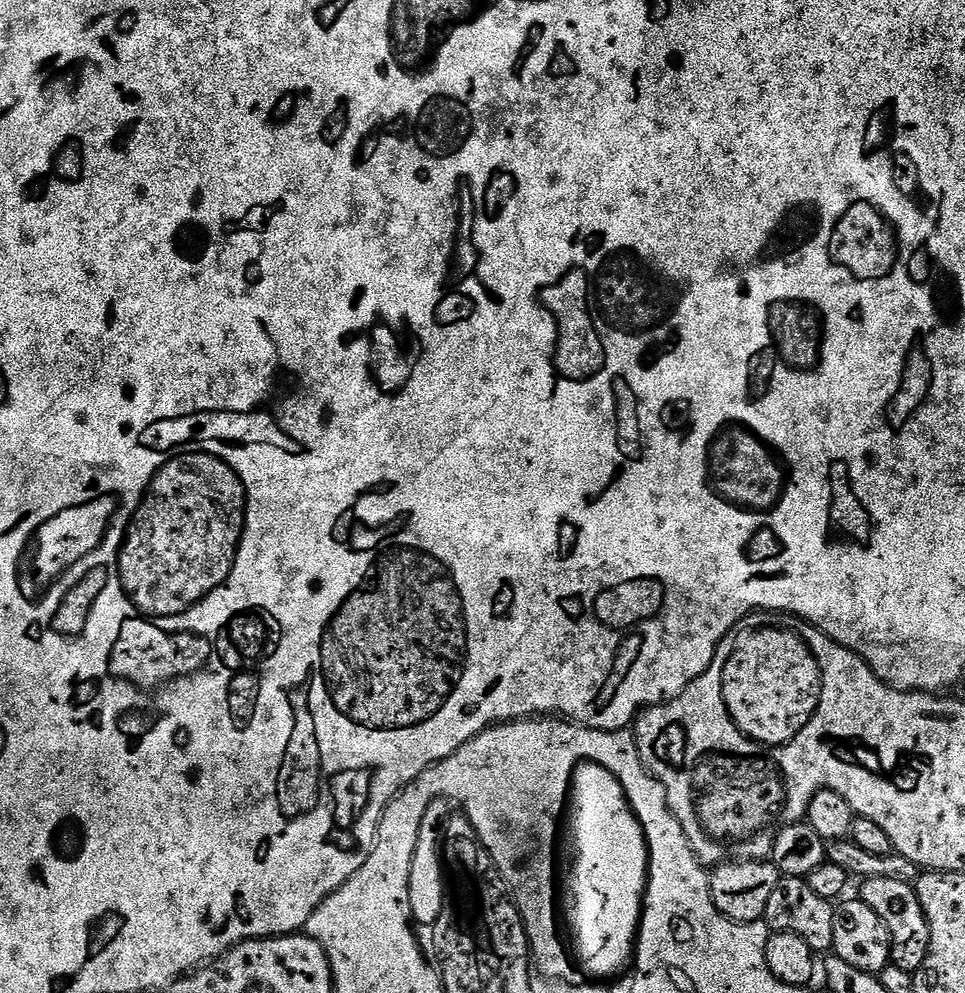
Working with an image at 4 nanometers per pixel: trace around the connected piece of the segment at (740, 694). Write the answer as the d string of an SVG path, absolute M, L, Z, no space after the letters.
M760 628L742 633L723 668L722 692L731 720L764 747L784 747L816 712L821 696L821 668L808 644L791 629Z

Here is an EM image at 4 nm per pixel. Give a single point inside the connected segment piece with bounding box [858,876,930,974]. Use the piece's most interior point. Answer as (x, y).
(896, 902)

